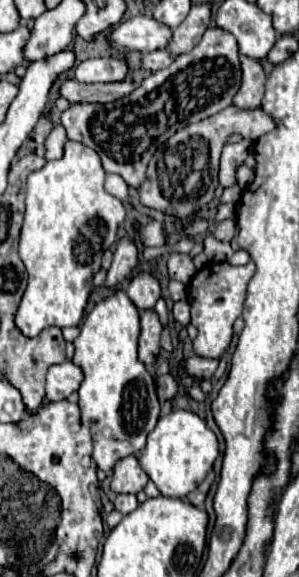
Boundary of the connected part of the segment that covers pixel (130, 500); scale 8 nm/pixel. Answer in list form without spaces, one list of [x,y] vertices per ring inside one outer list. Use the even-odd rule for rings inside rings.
[[[118,494],[114,500],[114,508],[122,514],[130,514],[138,508],[138,500],[134,494]]]

